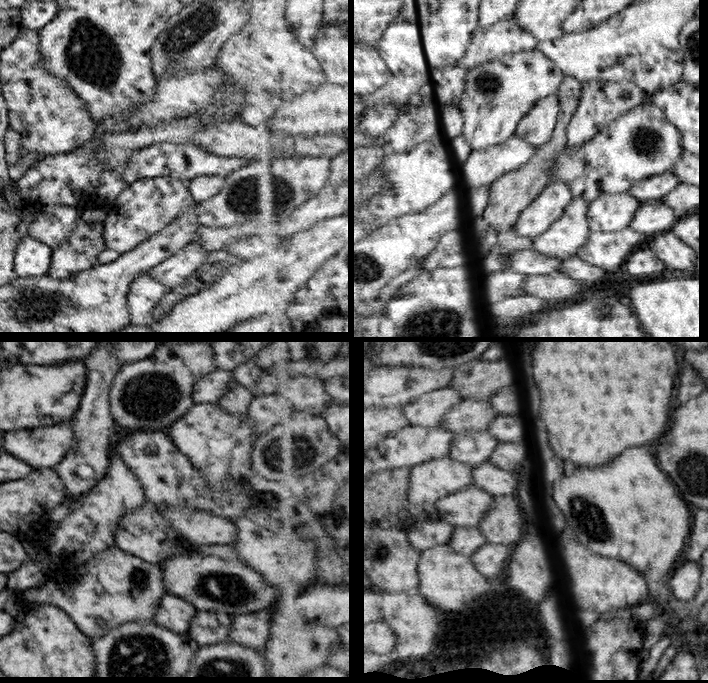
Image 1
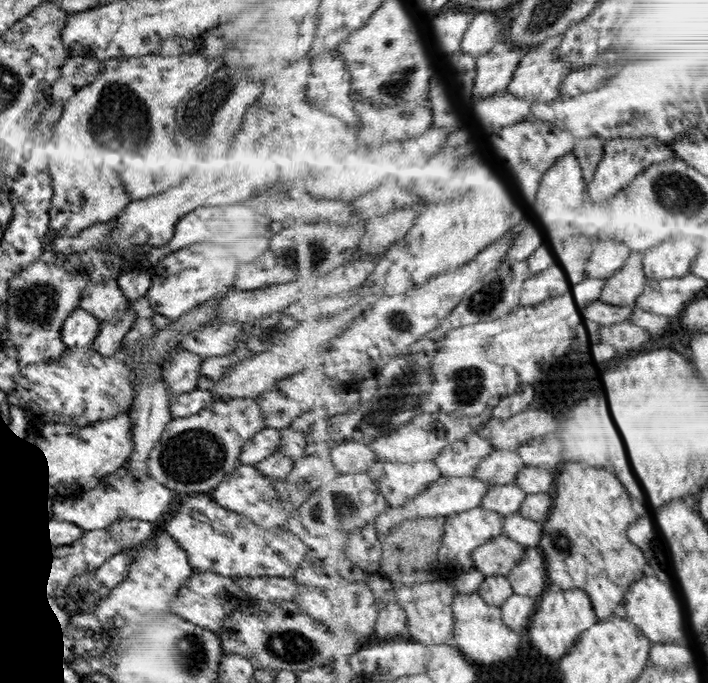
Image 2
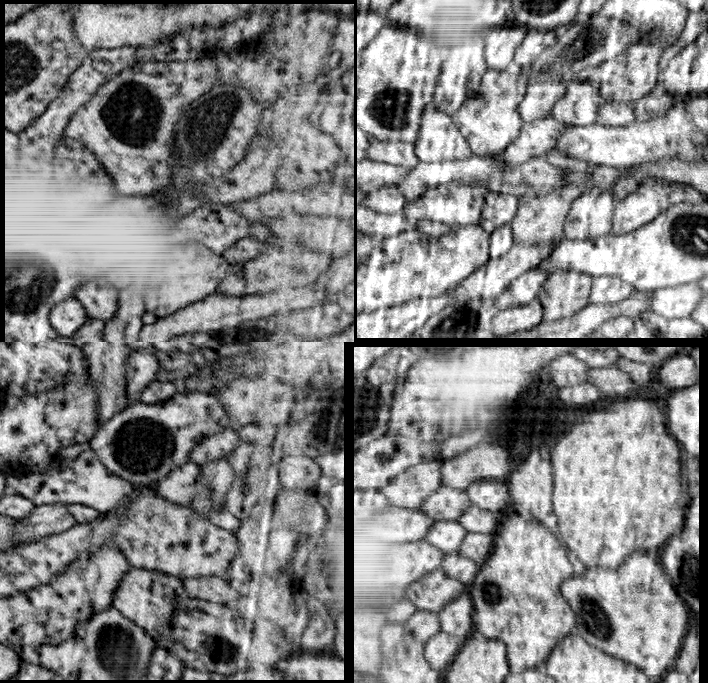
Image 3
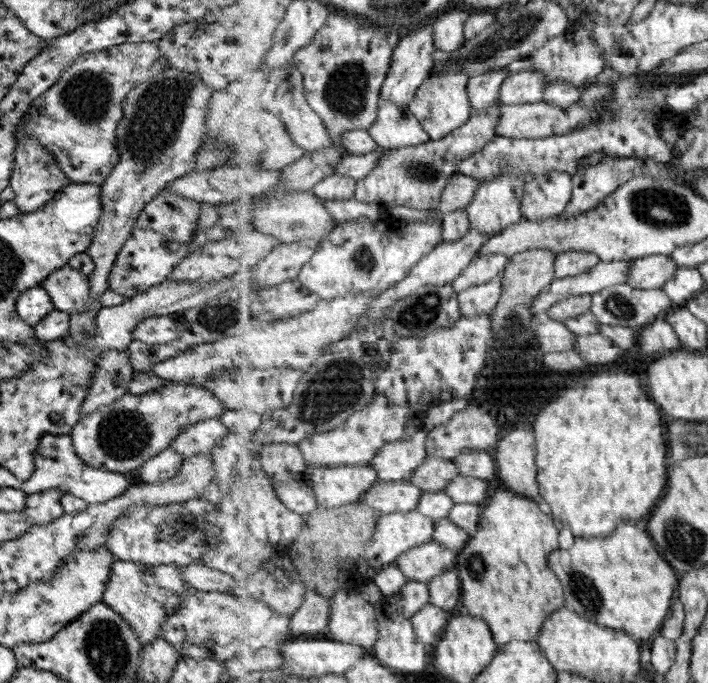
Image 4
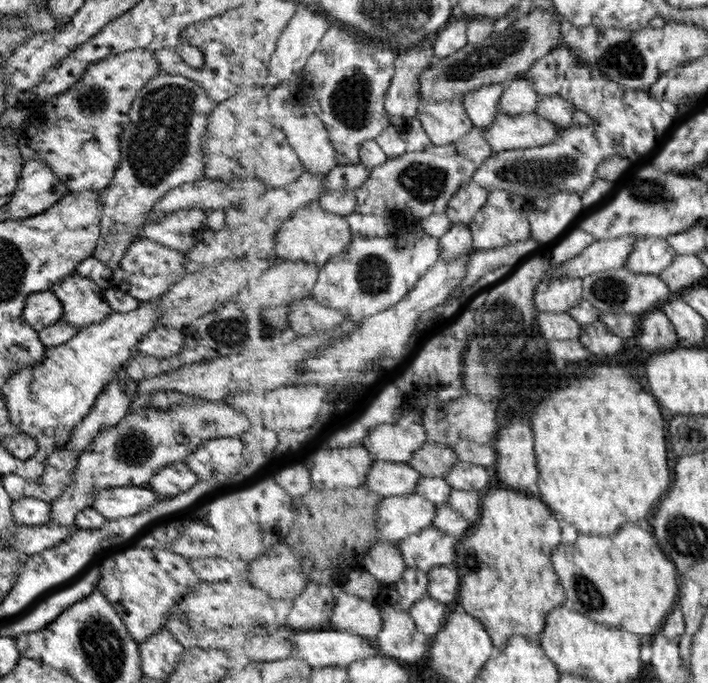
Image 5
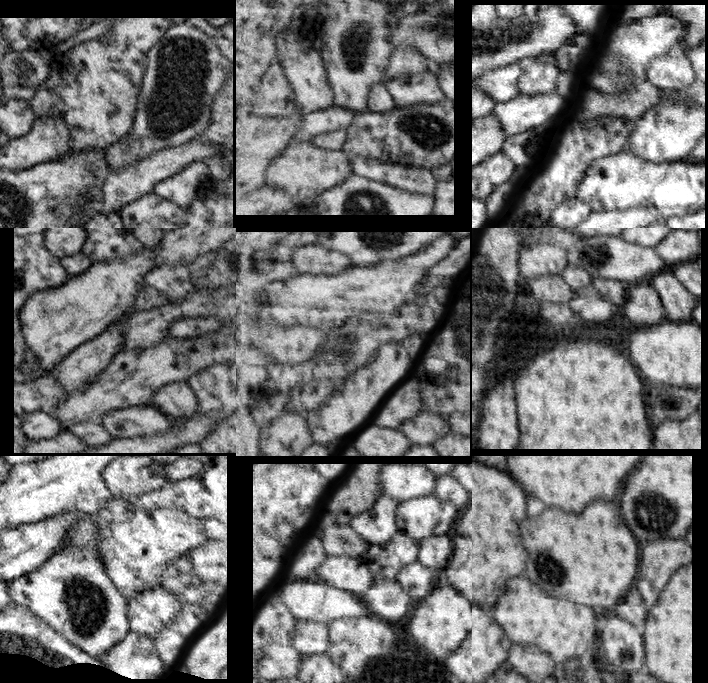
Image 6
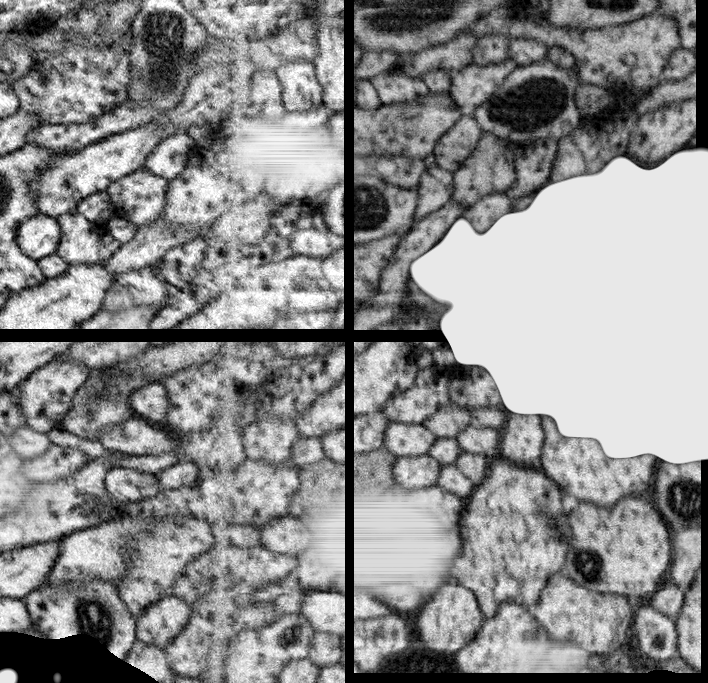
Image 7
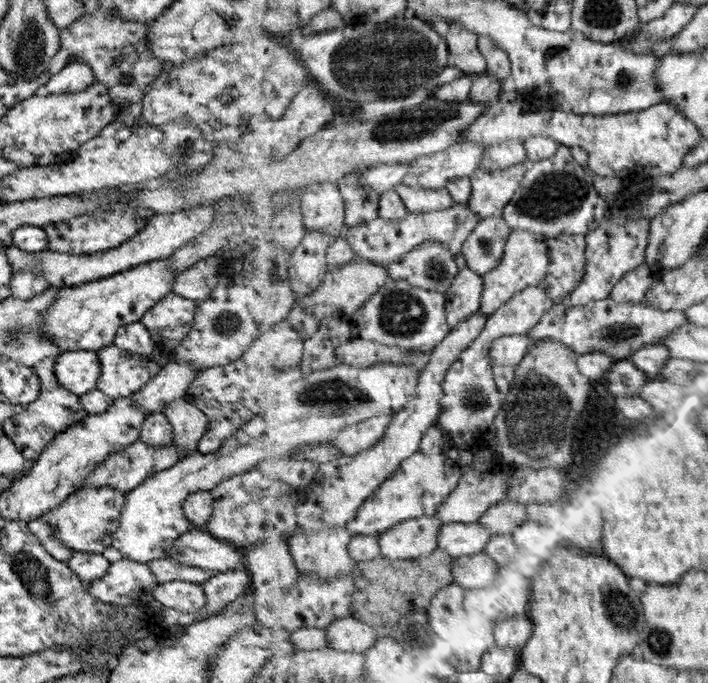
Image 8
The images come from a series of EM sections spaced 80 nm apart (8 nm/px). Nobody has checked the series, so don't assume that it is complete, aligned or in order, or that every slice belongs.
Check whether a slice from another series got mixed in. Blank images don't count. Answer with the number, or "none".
none

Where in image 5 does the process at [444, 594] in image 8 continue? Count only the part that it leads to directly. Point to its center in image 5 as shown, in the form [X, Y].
[386, 562]

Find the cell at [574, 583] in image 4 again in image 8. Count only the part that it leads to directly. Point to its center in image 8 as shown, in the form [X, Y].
[698, 624]

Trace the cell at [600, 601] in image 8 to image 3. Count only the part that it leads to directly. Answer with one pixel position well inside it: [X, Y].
[517, 598]

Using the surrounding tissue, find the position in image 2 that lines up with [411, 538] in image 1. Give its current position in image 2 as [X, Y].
[439, 589]

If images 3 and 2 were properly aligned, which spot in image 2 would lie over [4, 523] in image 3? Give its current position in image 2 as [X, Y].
[62, 550]

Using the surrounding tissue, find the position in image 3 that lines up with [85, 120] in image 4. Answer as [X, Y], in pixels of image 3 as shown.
[132, 137]

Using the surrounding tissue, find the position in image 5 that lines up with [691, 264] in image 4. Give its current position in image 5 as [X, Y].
[680, 249]

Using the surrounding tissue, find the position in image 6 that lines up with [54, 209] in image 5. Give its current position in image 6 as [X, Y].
[63, 157]

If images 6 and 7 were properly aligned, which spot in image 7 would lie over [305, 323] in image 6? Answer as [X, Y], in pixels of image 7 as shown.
[292, 305]

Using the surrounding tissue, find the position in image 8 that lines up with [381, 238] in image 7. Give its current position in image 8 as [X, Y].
[416, 343]

